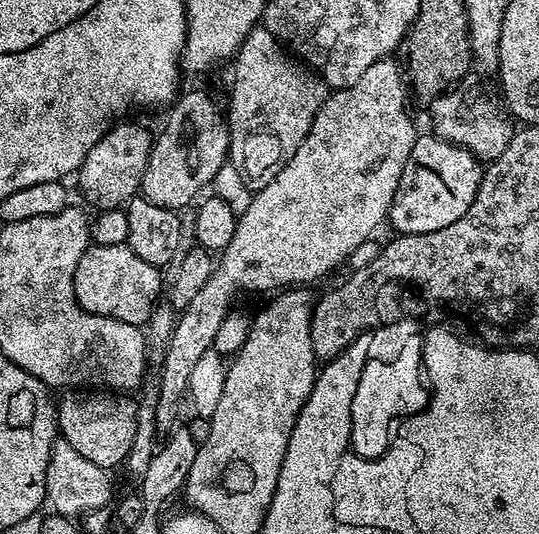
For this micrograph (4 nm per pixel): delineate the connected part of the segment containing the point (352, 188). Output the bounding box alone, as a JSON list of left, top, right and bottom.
[155,56,417,432]

